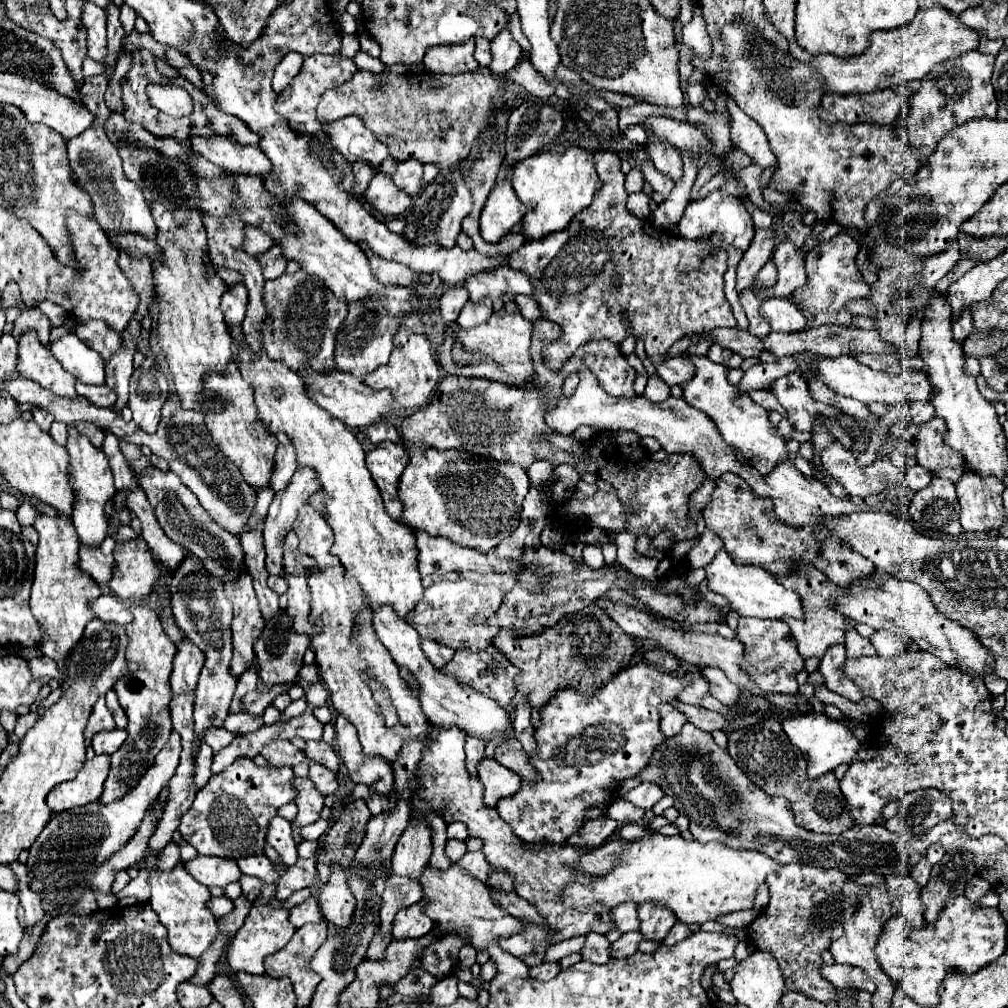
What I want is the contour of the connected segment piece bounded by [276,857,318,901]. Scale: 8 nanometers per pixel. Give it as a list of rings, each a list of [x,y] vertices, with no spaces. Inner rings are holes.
[[[308,857],[308,859],[298,859],[292,867],[288,867],[284,879],[278,879],[278,891],[276,897],[288,899],[294,891],[302,889],[302,887],[310,887],[318,877],[316,871],[316,857]]]

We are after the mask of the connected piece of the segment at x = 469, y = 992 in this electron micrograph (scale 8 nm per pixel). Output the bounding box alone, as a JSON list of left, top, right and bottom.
[458,980,483,1000]

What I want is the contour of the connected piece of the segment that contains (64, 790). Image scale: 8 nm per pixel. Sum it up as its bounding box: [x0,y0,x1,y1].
[46,755,110,813]

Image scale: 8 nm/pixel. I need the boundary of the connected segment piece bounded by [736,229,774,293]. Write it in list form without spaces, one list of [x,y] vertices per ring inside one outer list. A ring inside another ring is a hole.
[[[756,229],[756,235],[738,263],[736,277],[736,293],[754,287],[754,277],[764,267],[764,263],[772,257],[774,251],[774,231],[772,229]]]

